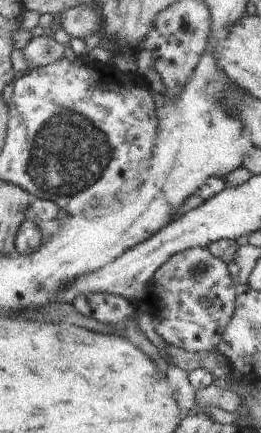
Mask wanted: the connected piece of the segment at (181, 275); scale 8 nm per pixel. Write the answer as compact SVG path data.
M194 247L193 249L185 250L184 252L175 254L172 258L169 258L169 261L165 262L164 266L161 266L157 270L156 274L153 274L153 277L150 279L150 282L147 284L146 295L144 299L144 305L152 319L152 324L155 330L155 333L169 346L173 346L185 351L192 352L212 352L218 346L221 336L229 323L229 320L232 318L234 309L235 309L235 300L236 300L236 281L230 276L227 264L223 263L220 259L214 258L207 248Z

